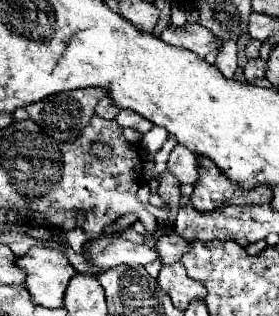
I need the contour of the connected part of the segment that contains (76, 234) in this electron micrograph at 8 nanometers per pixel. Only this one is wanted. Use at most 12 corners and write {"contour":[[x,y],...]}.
{"contour":[[78,227],[66,233],[53,229],[52,234],[64,237],[79,254],[92,241]]}

